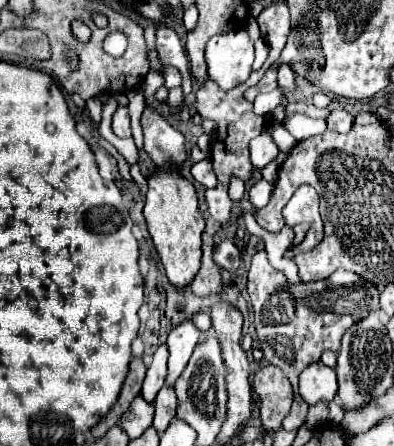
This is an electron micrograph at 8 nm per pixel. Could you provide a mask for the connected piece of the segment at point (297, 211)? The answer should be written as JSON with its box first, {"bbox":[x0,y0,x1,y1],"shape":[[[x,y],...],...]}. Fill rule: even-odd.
{"bbox":[284,185,324,260],"shape":[[[310,185],[298,187],[298,191],[292,195],[288,205],[284,207],[284,220],[289,226],[308,223],[310,227],[303,242],[289,248],[284,258],[290,260],[300,253],[309,252],[321,242],[324,235],[324,224],[320,211],[318,211],[318,193],[314,187]]]}

